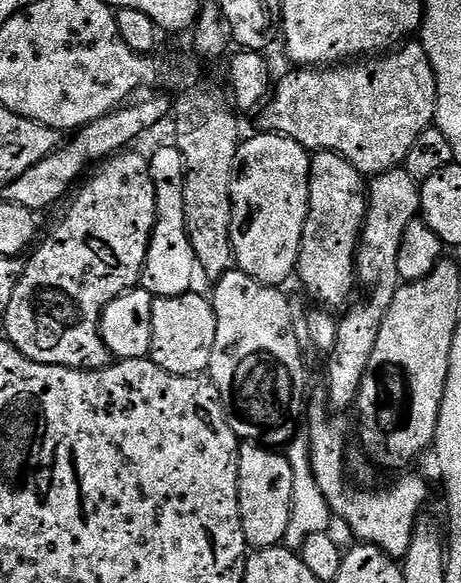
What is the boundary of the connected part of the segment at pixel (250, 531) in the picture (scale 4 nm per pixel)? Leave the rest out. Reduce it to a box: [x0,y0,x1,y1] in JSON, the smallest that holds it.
[239,441,293,550]

